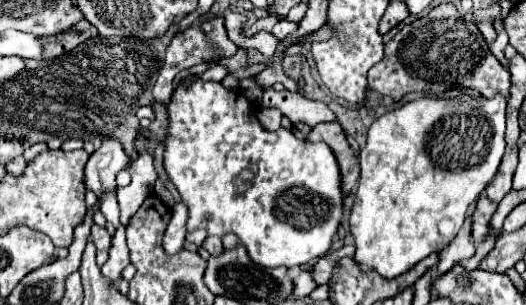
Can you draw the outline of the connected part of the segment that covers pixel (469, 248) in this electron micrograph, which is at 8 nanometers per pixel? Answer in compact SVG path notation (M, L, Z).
M470 212L458 236L452 240L452 244L448 244L448 248L444 248L440 264L438 264L438 274L448 272L456 262L466 260L468 256L474 256L474 254L476 254L476 246L472 242L472 212Z

